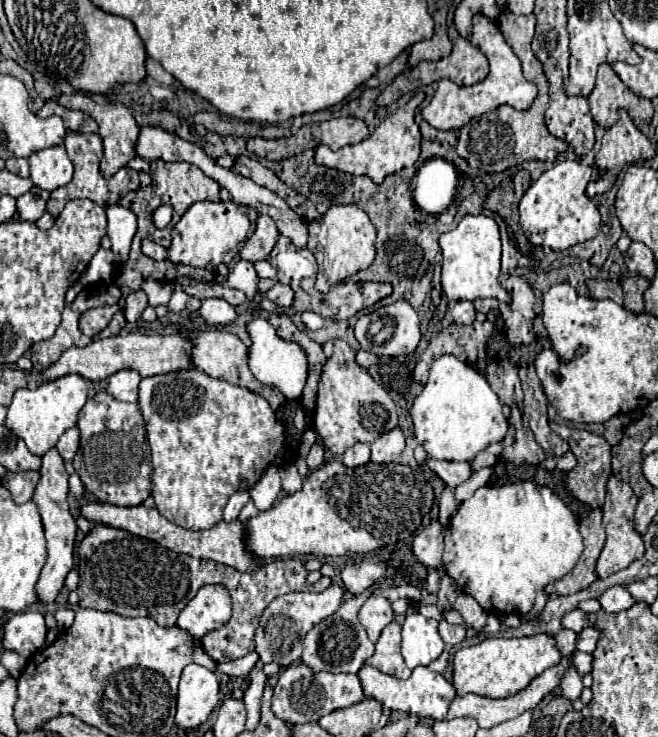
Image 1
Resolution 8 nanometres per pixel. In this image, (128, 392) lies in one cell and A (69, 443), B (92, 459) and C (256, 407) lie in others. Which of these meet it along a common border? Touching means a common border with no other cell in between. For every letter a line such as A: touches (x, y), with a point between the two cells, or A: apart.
A: apart
B: touches (120, 399)
C: touches (137, 389)

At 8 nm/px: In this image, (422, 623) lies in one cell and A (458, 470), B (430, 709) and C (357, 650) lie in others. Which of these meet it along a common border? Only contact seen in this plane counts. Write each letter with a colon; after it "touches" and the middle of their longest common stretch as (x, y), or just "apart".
A: apart
B: touches (419, 665)
C: apart

